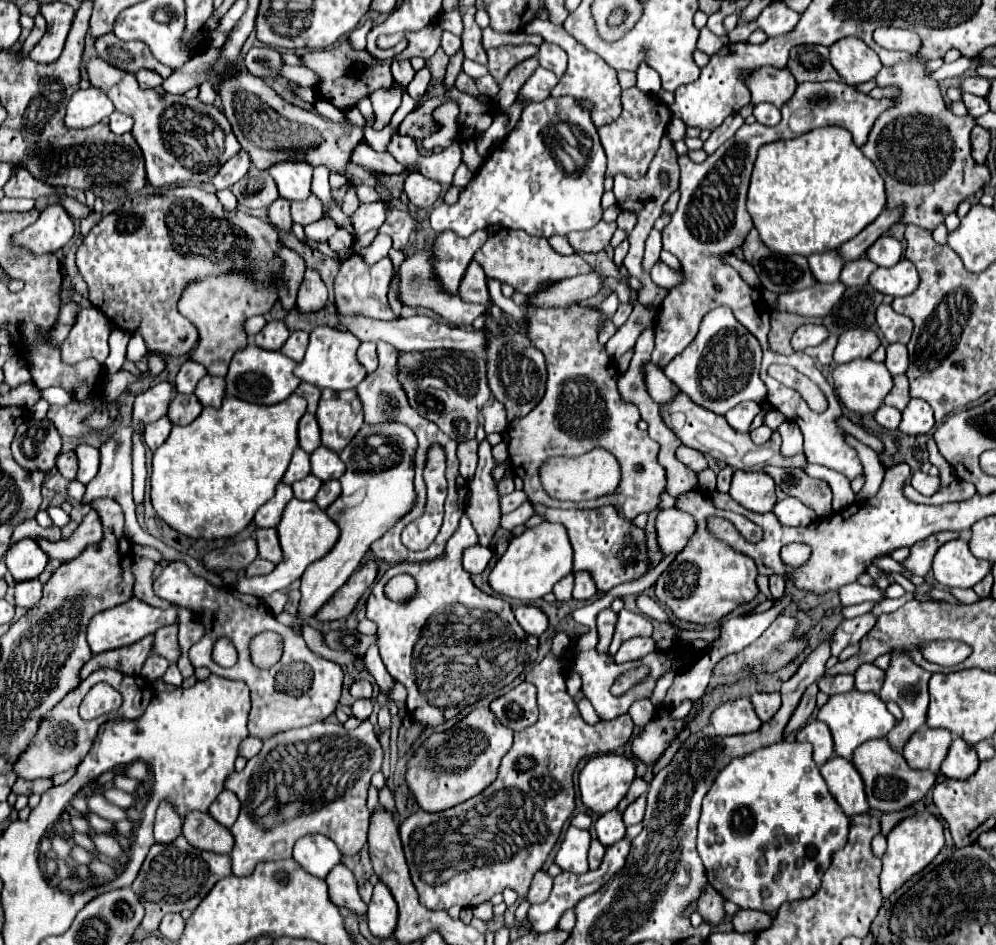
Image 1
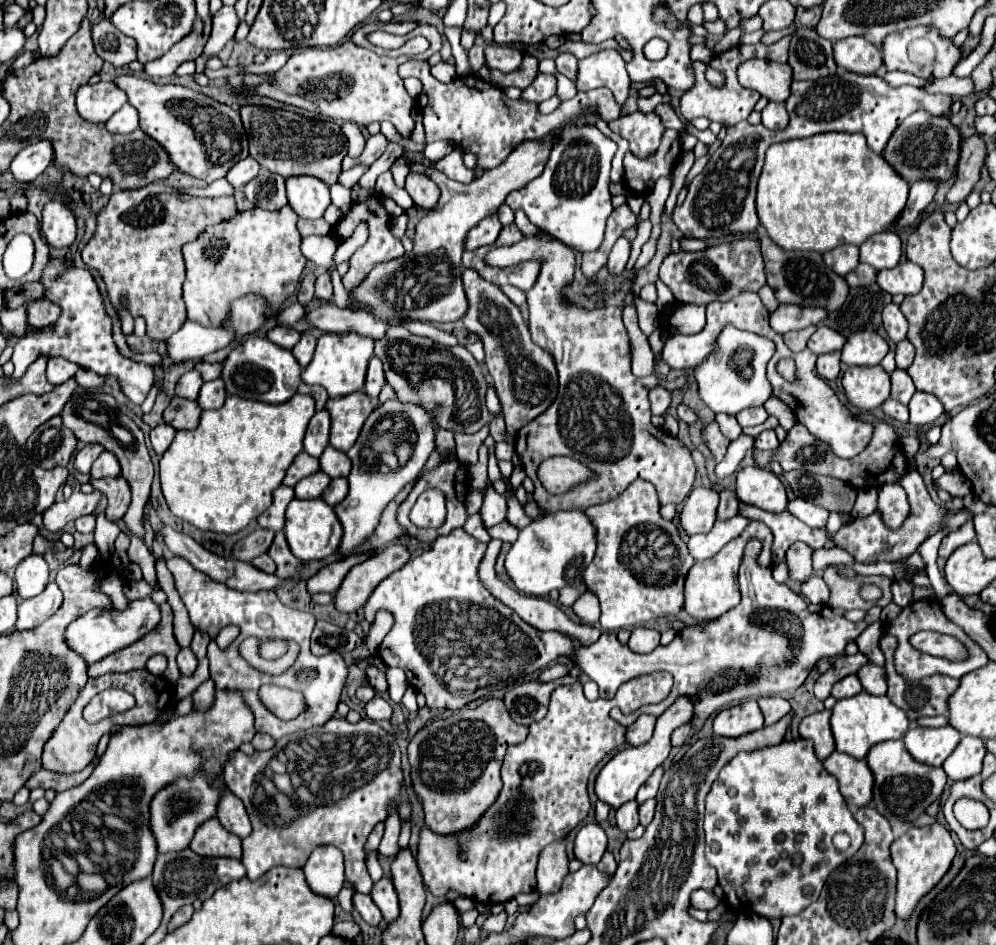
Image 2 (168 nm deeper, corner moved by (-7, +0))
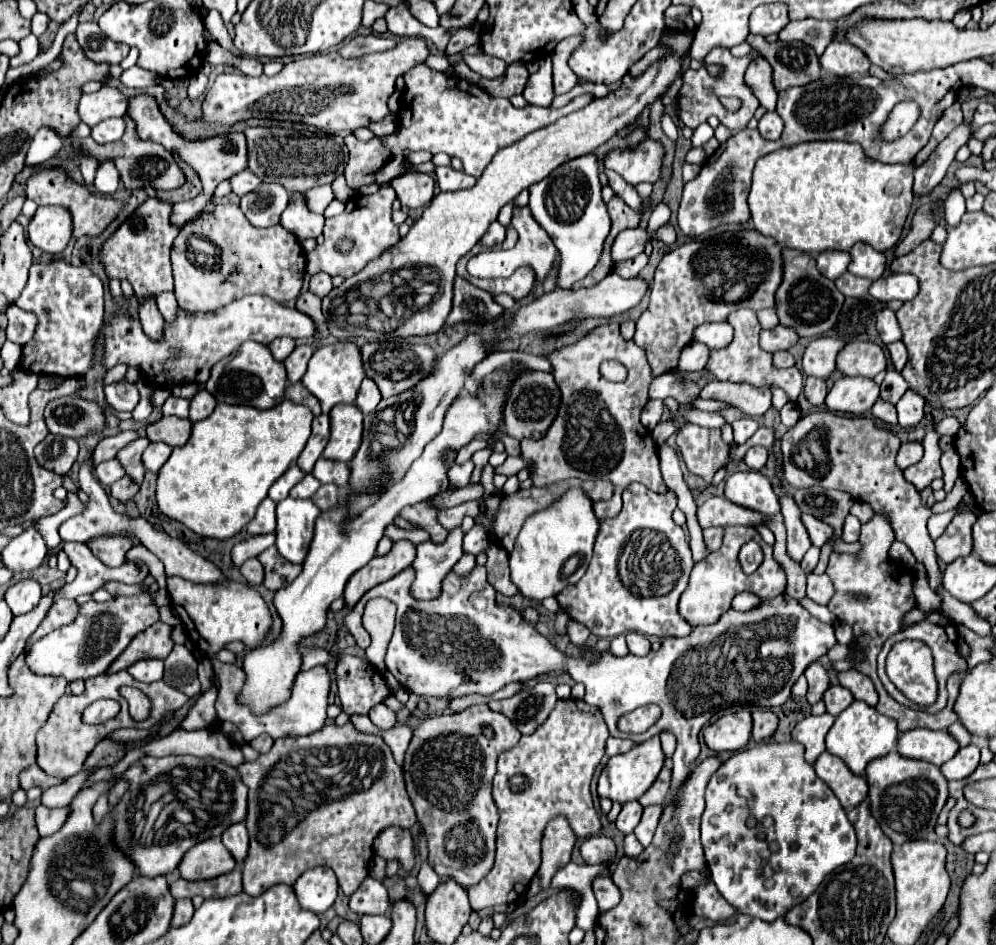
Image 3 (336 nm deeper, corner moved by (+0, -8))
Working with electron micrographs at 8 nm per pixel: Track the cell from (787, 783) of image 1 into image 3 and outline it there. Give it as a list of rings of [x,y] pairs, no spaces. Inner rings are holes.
[[[798,742],[754,744],[748,750],[728,758],[706,786],[706,808],[702,812],[700,836],[710,870],[724,900],[740,914],[774,922],[802,904],[834,868],[850,862],[856,854],[854,828],[834,792],[820,780],[814,768],[804,760],[804,748]]]

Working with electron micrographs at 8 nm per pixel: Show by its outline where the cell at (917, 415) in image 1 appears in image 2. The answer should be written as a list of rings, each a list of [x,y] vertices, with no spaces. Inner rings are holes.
[[[915,392],[909,402],[909,412],[911,412],[909,422],[915,426],[923,426],[935,422],[943,414],[943,404],[933,394]]]

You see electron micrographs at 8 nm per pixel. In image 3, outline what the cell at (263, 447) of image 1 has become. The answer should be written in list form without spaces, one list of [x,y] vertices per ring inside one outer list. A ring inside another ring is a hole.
[[[282,400],[270,410],[256,410],[252,406],[218,404],[216,410],[202,422],[194,422],[192,436],[182,448],[174,448],[156,480],[156,500],[162,514],[170,520],[182,522],[198,536],[226,540],[238,534],[256,514],[260,502],[268,496],[270,486],[296,462],[310,436],[312,412],[308,406],[292,400]]]

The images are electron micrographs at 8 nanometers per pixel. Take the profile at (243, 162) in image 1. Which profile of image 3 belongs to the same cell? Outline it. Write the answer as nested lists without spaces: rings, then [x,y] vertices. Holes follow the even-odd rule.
[[[244,168],[242,172],[238,172],[238,174],[234,174],[234,176],[230,178],[232,192],[238,194],[238,196],[244,196],[244,194],[252,192],[254,188],[258,188],[258,184],[260,184],[260,178],[254,176],[248,168]]]

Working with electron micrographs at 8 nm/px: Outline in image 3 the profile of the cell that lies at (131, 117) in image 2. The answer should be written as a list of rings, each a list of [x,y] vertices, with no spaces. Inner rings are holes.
[[[108,118],[100,124],[96,124],[92,128],[92,138],[98,142],[98,144],[108,144],[108,142],[116,142],[122,138],[126,130],[126,122],[124,118]]]

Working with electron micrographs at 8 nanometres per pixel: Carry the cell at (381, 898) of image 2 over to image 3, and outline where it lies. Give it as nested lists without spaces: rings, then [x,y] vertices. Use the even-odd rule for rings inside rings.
[[[368,876],[362,882],[362,886],[358,888],[358,892],[354,892],[354,896],[350,896],[350,908],[358,916],[364,916],[364,914],[384,916],[390,910],[390,898],[388,898],[388,892],[382,886],[382,882]]]

